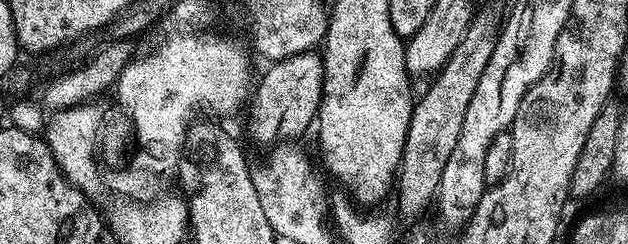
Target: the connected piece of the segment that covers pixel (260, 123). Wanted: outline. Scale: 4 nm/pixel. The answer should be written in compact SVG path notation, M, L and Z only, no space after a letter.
M313 50L303 51L299 55L281 61L274 61L269 66L270 70L261 78L261 83L256 83L251 94L253 107L249 110L249 138L257 146L272 148L286 140L293 140L296 134L301 134L305 129L314 125L317 110L321 107L321 93L323 92L323 80L325 79L325 64L320 53Z

